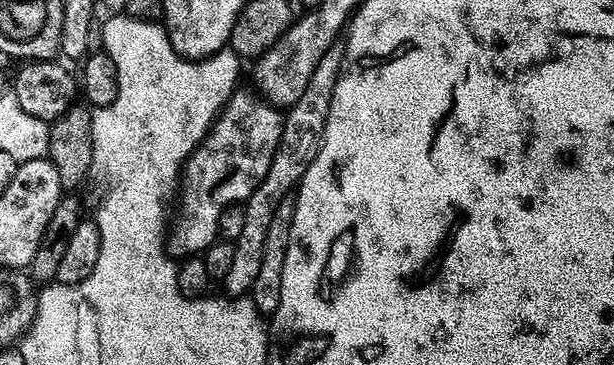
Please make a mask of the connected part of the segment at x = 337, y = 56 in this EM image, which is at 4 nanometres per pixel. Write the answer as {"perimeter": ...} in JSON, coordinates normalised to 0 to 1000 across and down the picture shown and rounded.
{"perimeter":[[[542,134],[529,145],[510,200],[503,233],[497,241],[497,255],[466,307],[461,332],[461,362],[451,419],[438,452],[438,474],[419,507],[419,518],[394,559],[399,584],[399,619],[393,627],[393,649],[386,649],[381,663],[381,693],[378,734],[373,753],[363,767],[371,816],[397,816],[419,764],[420,740],[425,737],[427,685],[432,682],[432,647],[438,638],[438,616],[445,605],[445,584],[451,584],[451,567],[458,551],[464,551],[485,515],[489,496],[497,485],[497,463],[516,430],[523,384],[526,378],[526,348],[533,340],[533,312],[536,288],[542,266],[546,222],[555,203],[555,175],[559,170],[559,142]]]}

